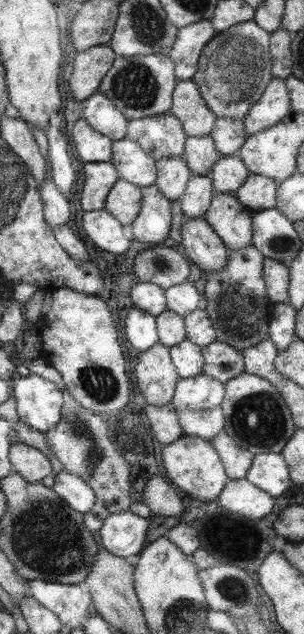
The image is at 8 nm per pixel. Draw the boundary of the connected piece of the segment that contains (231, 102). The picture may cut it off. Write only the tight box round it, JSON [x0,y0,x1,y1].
[191,20,274,119]

